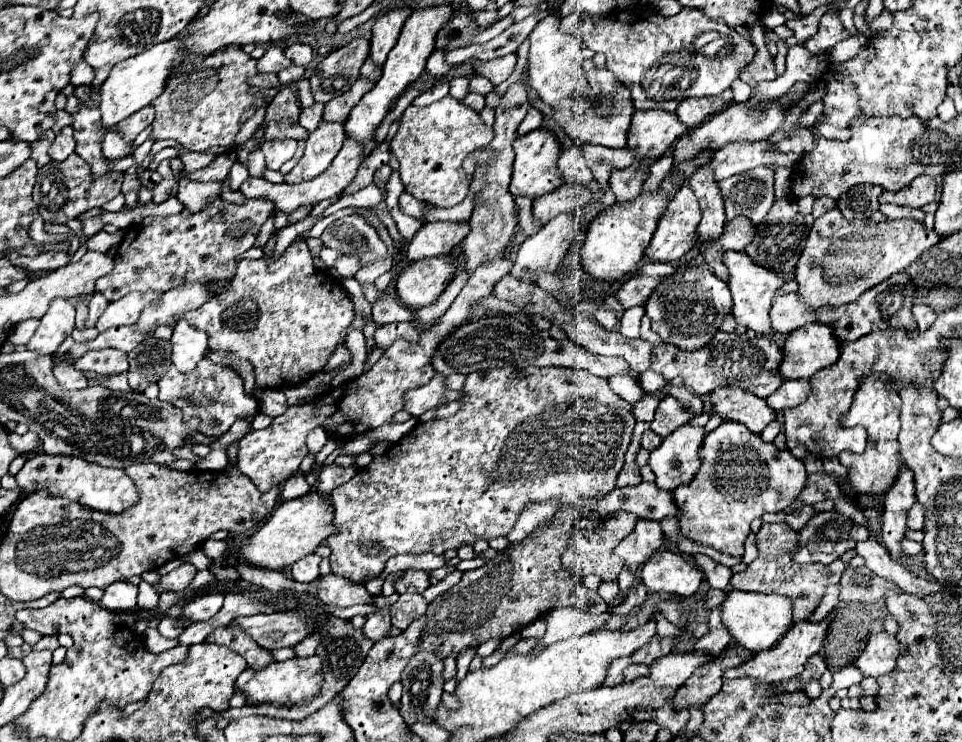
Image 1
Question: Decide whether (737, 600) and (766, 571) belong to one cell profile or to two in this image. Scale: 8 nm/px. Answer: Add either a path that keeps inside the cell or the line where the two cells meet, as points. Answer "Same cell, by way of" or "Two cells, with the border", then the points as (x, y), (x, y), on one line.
Two cells, with the border (730, 588), (743, 590), (744, 592), (776, 593), (789, 596), (793, 600), (793, 617), (795, 622)

